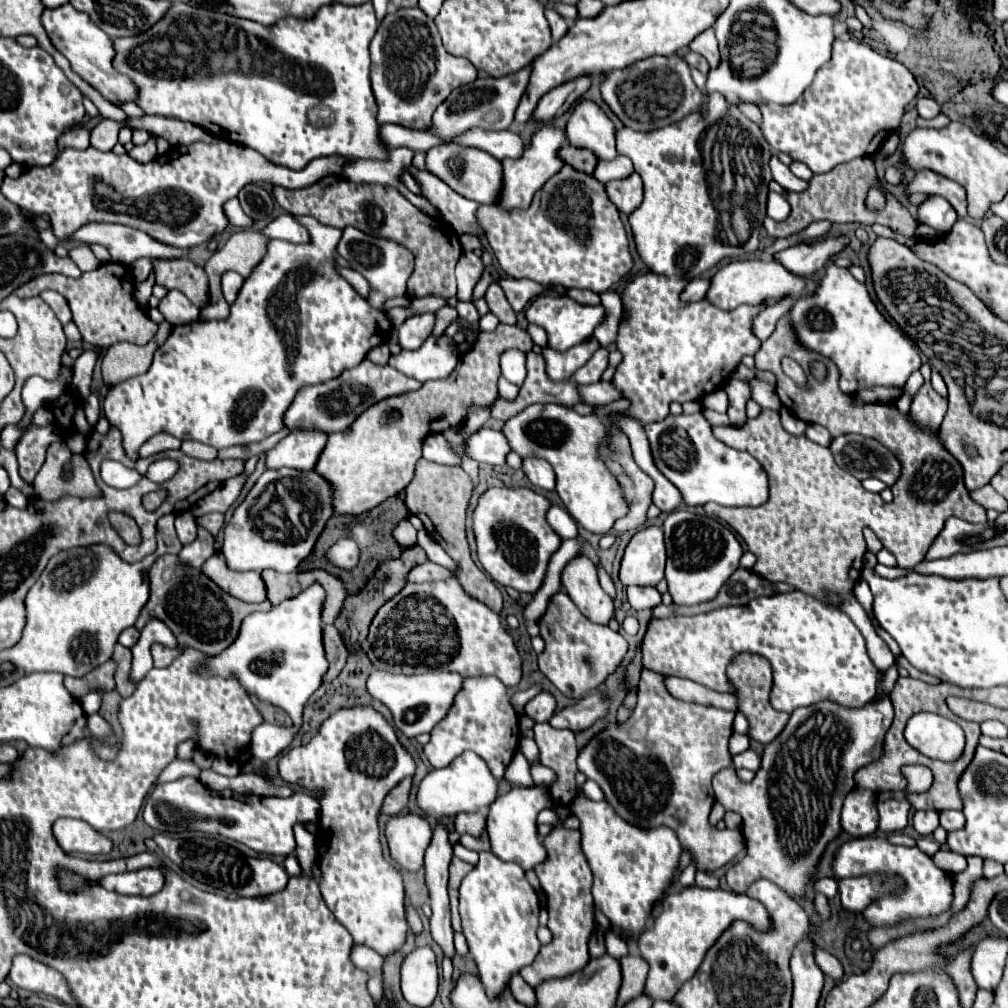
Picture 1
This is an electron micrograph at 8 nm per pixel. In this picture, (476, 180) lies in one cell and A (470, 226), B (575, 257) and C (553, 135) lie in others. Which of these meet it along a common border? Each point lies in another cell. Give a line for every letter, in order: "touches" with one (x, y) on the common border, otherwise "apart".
A: touches (451, 187)
B: touches (489, 204)
C: touches (502, 182)

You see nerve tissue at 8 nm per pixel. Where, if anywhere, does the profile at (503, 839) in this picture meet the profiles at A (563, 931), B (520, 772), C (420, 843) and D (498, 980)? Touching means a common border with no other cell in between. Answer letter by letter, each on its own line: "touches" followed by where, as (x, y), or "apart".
A: touches (546, 854)
B: touches (522, 786)
C: apart
D: touches (507, 861)

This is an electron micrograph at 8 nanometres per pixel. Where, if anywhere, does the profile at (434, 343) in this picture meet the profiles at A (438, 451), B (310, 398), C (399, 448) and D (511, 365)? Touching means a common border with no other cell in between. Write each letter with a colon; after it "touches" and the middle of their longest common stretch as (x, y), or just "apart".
A: apart
B: touches (404, 374)
C: touches (447, 376)
D: apart

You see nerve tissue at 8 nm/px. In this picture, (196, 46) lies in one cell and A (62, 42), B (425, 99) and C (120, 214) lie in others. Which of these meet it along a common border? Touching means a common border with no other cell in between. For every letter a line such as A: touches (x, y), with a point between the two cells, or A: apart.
A: touches (120, 71)
B: touches (370, 75)
C: touches (274, 163)

